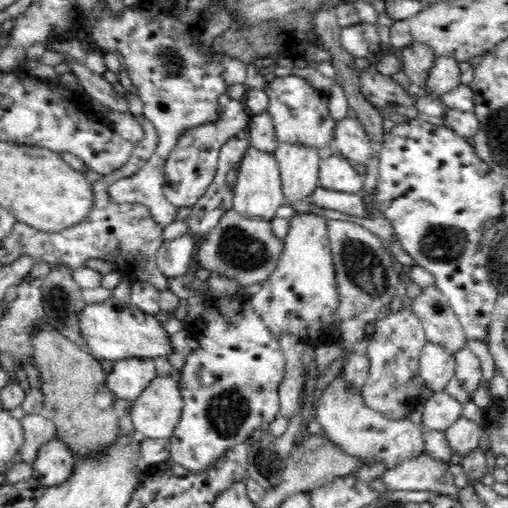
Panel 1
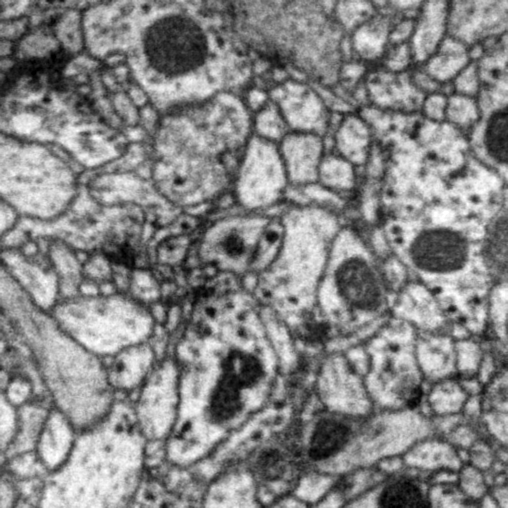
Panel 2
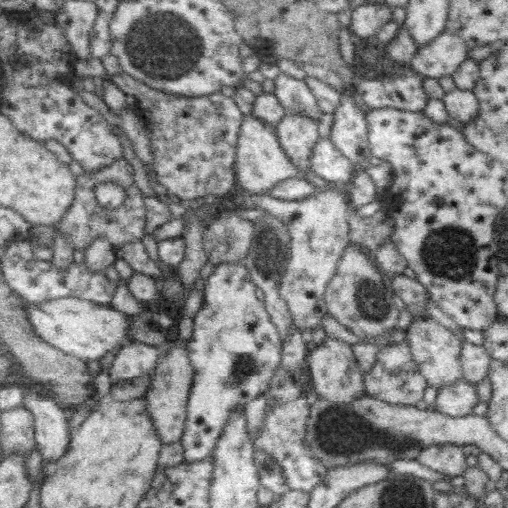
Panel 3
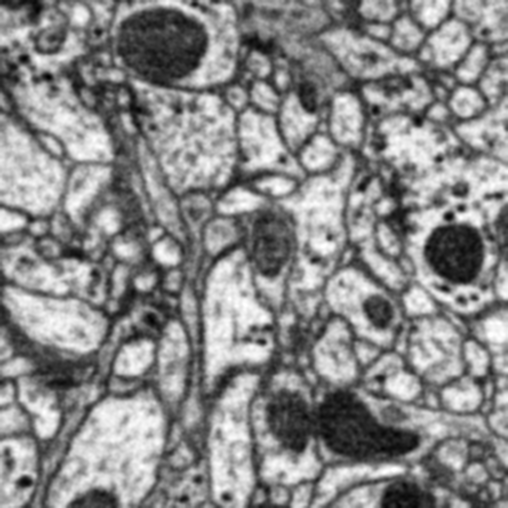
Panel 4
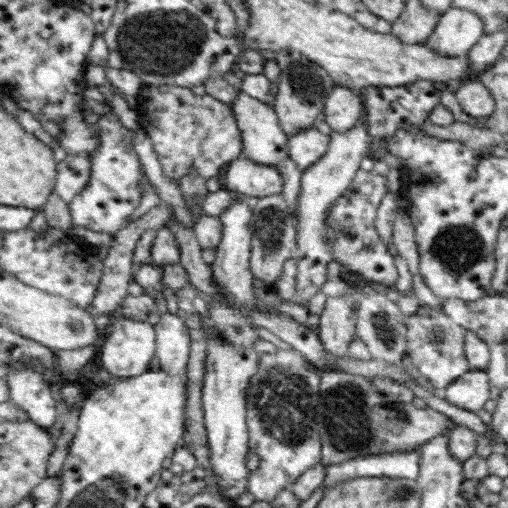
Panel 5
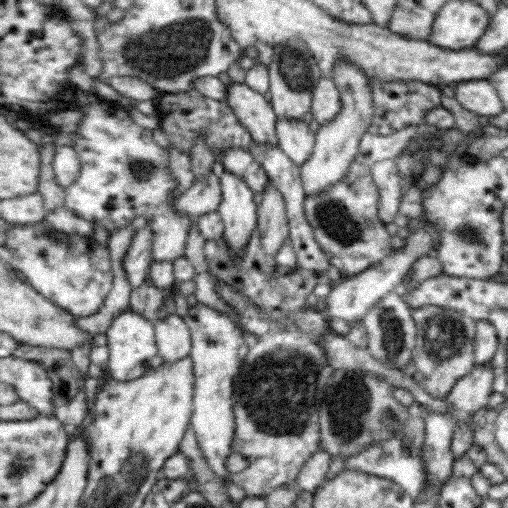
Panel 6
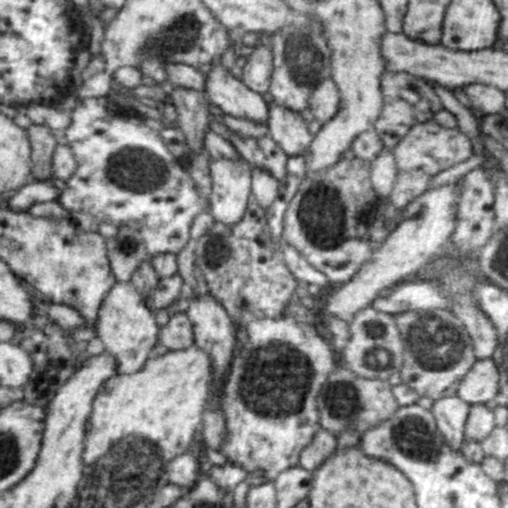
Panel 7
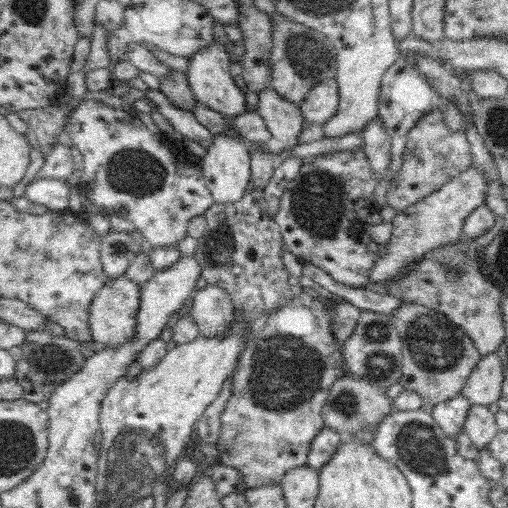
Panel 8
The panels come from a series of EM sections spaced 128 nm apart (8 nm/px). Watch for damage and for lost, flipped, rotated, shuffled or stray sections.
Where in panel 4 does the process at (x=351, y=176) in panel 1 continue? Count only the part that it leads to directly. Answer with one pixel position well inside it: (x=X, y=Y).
(x=321, y=155)

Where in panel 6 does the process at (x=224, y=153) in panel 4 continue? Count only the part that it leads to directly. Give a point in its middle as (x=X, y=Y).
(x=188, y=119)

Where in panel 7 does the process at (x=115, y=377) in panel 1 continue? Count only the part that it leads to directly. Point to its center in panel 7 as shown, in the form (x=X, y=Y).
(x=128, y=326)

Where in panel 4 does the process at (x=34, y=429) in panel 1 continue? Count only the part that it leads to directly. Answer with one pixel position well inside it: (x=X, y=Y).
(x=15, y=420)

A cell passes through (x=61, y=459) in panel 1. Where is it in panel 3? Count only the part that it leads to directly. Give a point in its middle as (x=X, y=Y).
(x=52, y=424)

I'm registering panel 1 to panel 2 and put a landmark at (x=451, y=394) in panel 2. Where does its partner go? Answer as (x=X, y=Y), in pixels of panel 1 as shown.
(x=450, y=404)

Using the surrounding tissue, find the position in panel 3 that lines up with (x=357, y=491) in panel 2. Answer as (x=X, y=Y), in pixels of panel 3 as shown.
(x=354, y=489)

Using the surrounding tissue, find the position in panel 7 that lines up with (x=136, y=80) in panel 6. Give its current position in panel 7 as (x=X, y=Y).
(x=131, y=72)

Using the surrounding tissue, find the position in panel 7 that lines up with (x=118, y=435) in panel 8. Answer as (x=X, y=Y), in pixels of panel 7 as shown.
(x=111, y=437)

